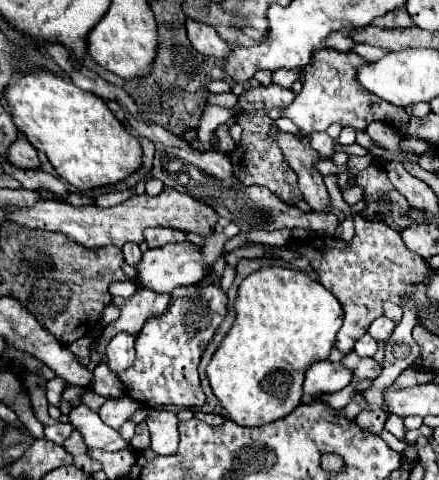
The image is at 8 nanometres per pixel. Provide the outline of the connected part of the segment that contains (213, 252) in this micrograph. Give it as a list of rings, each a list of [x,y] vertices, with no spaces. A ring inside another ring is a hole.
[[[212,231],[210,235],[204,237],[204,243],[172,243],[172,245],[164,245],[158,249],[148,249],[142,255],[142,265],[138,265],[138,283],[146,289],[154,289],[156,293],[172,293],[176,287],[188,287],[188,285],[196,285],[200,283],[210,267],[224,255],[224,245],[226,245],[226,235],[224,233],[216,233]]]

